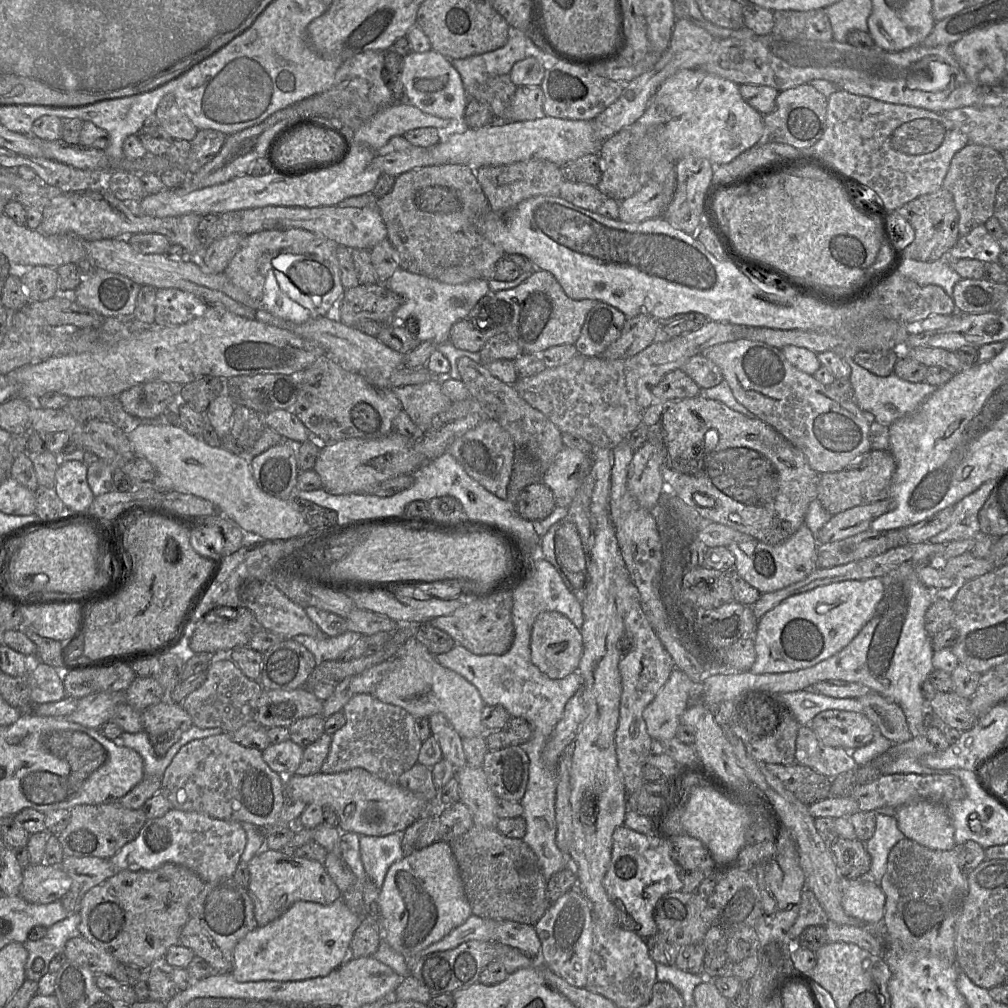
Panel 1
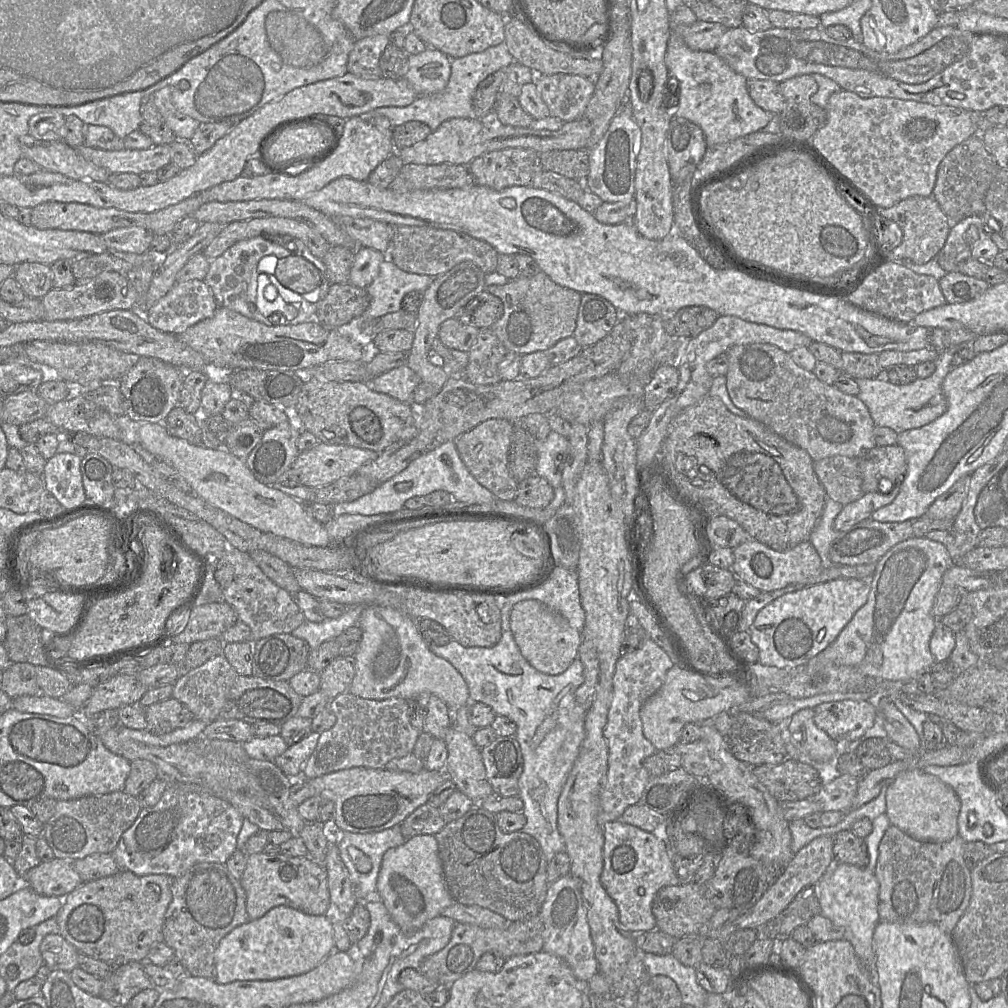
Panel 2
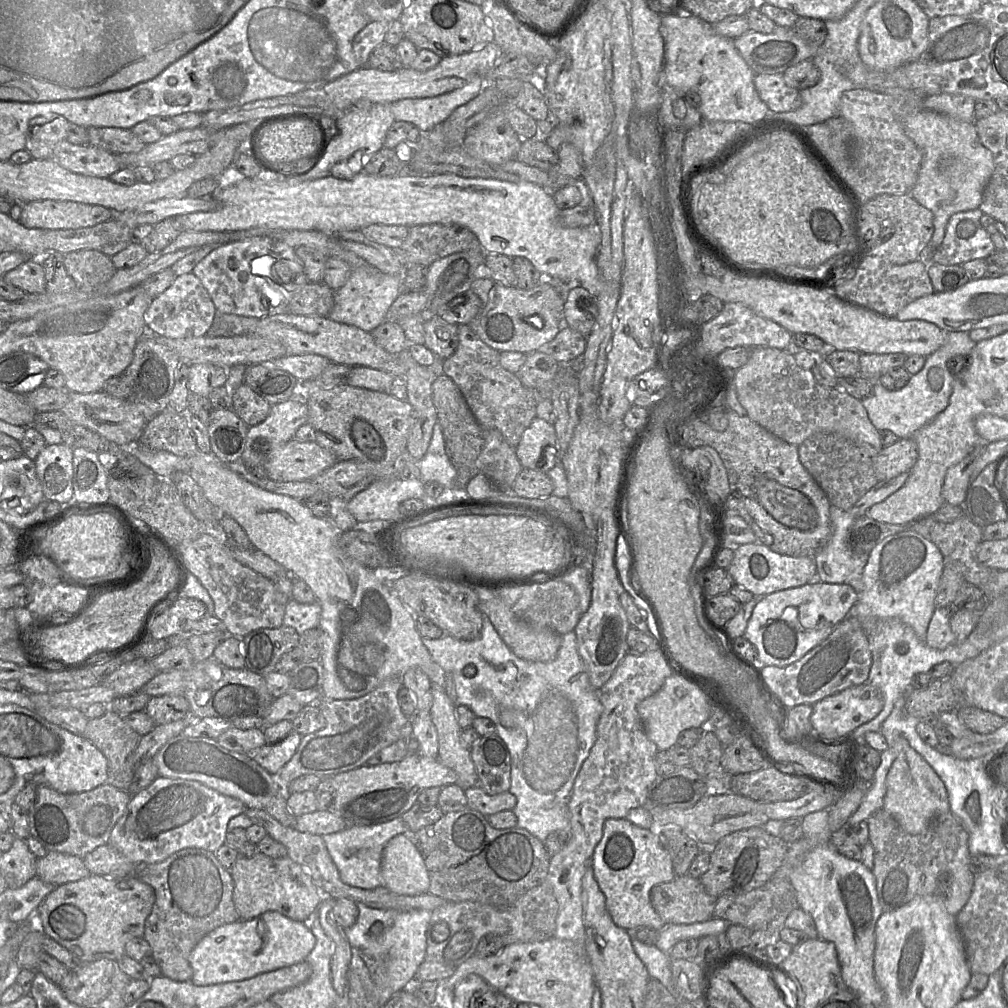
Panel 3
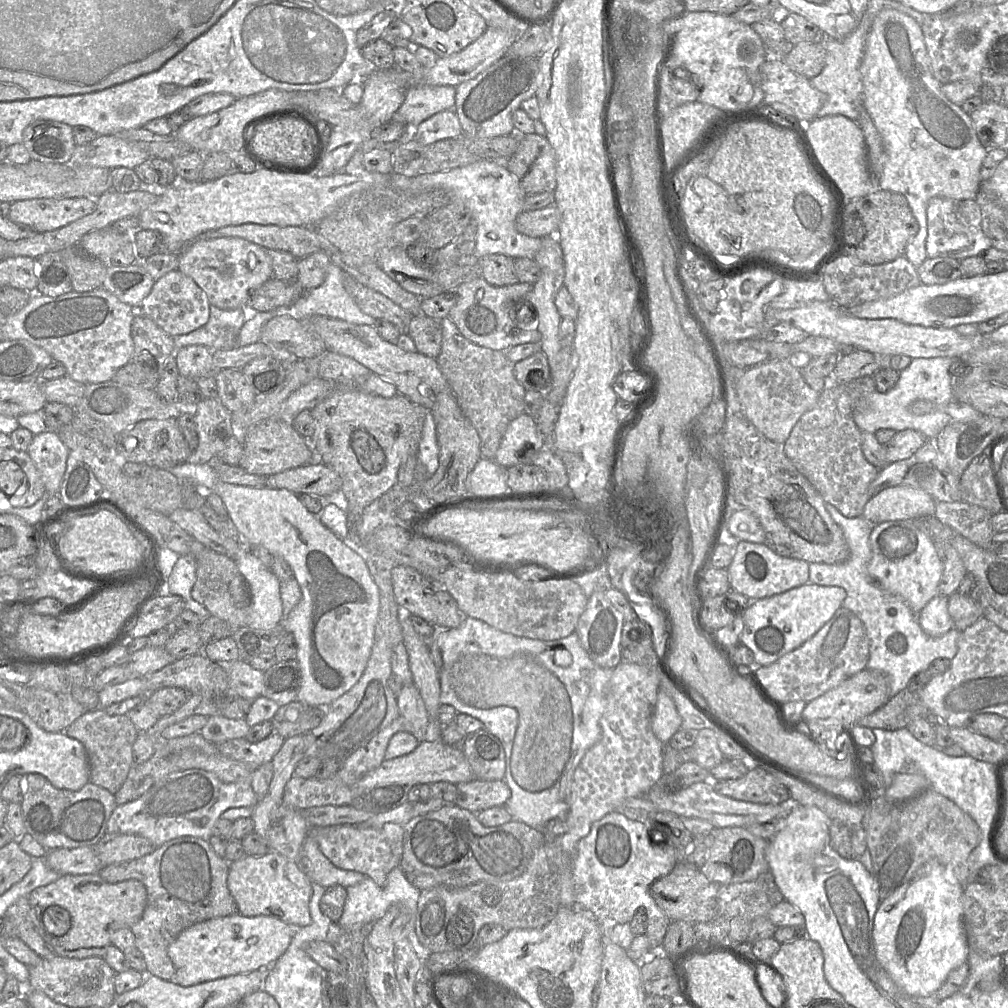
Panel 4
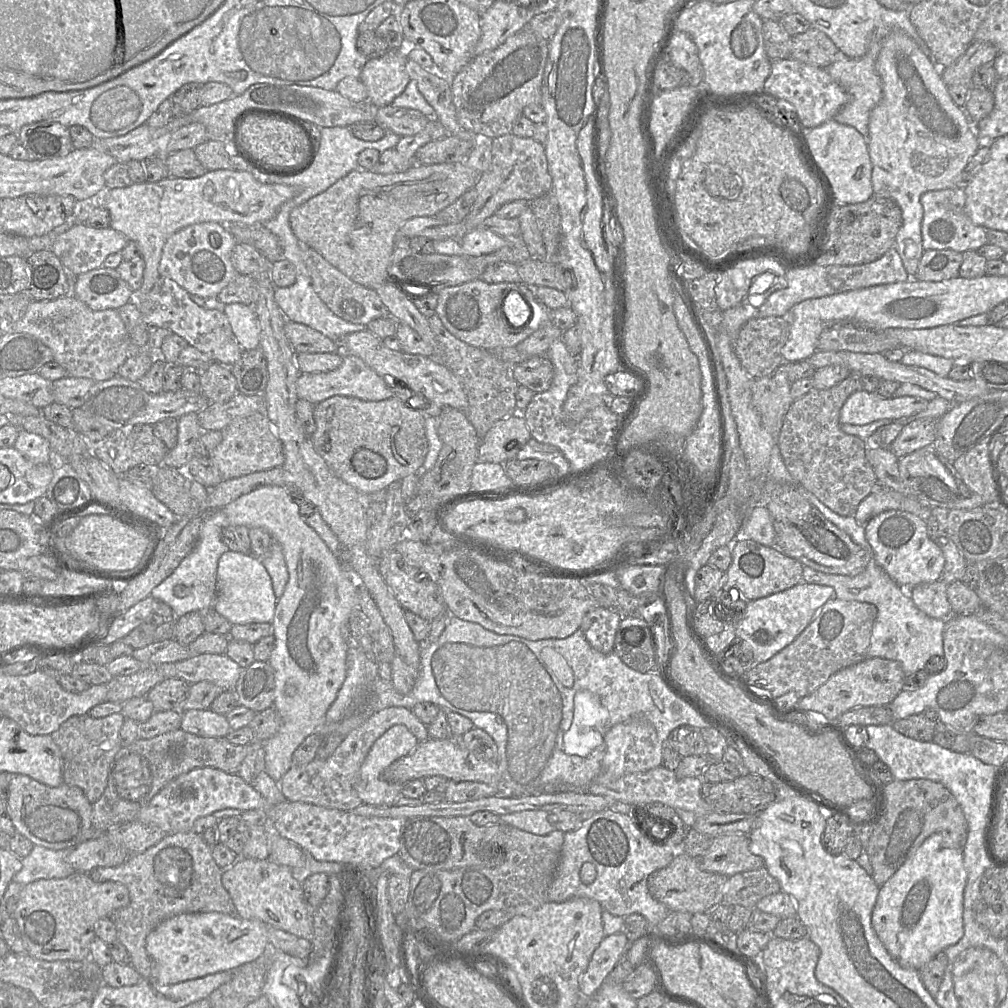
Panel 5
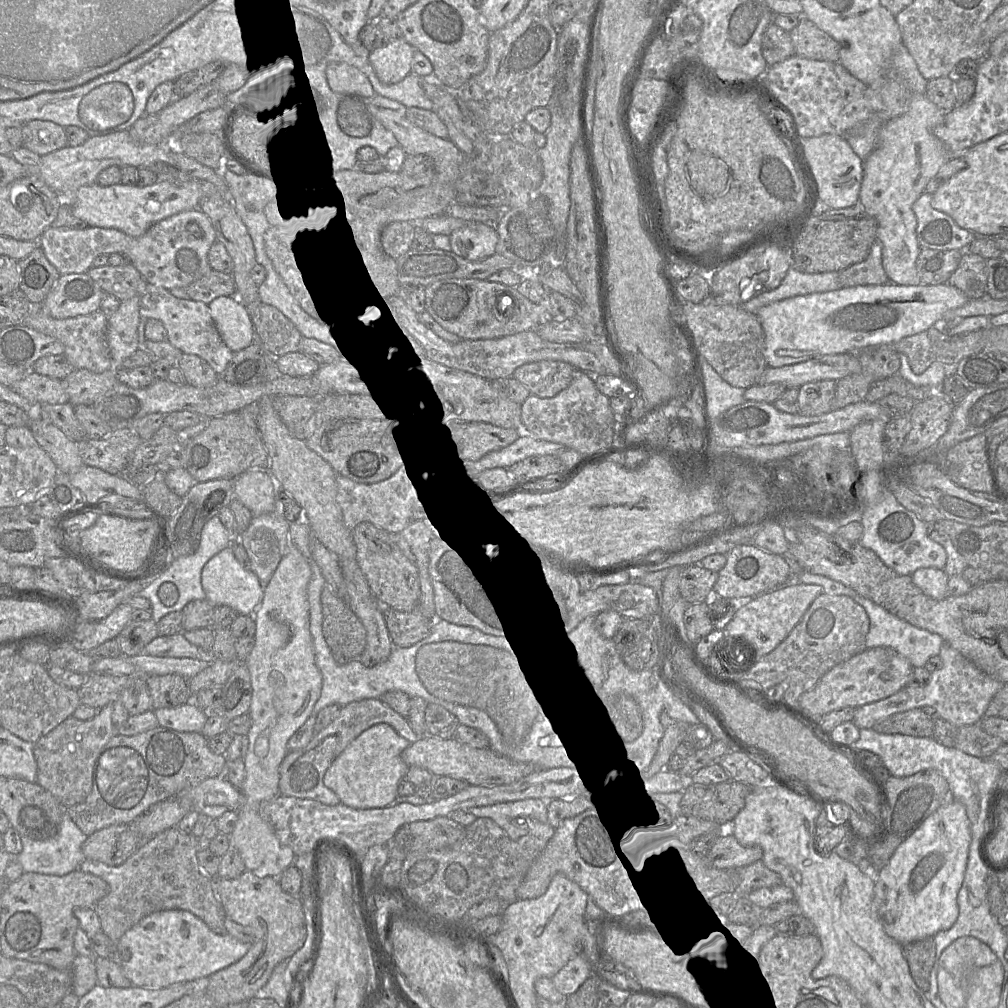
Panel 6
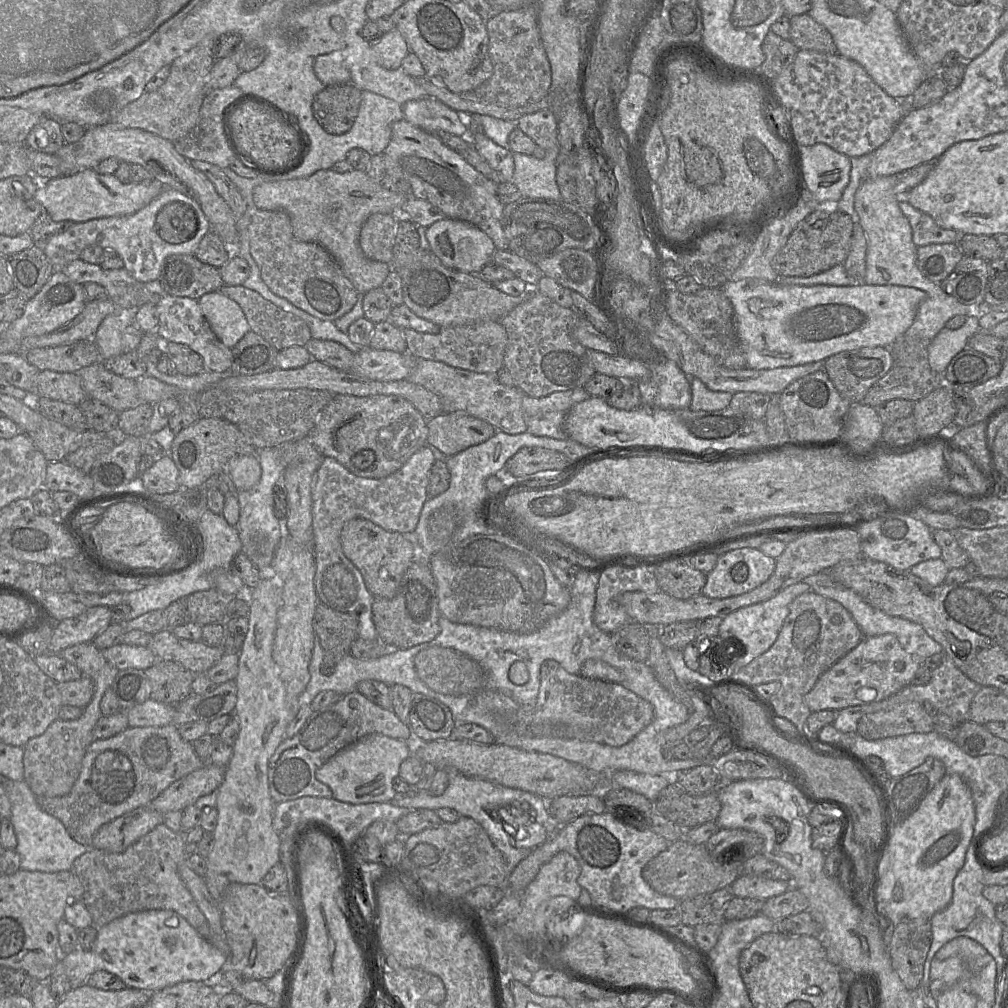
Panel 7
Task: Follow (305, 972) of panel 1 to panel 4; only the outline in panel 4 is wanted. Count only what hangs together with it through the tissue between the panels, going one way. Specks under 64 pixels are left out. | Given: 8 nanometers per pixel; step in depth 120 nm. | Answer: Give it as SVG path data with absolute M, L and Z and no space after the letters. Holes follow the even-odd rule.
M239 913L196 923L184 930L168 948L168 956L175 967L171 982L180 986L192 986L260 968L269 968L288 949L295 928L300 927L291 927L273 916L246 917Z

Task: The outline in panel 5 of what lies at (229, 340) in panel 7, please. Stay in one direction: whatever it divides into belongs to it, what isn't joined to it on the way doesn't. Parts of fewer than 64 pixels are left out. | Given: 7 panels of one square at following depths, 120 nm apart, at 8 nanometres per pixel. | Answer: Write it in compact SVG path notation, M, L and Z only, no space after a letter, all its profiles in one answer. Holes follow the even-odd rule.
M230 303L225 305L223 313L243 350L259 348L260 327L253 306Z

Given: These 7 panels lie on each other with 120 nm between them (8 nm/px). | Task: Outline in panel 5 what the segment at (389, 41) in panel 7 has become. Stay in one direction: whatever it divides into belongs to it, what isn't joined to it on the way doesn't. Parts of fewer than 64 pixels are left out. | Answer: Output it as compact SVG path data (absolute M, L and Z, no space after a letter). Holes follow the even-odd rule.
M390 49L385 55L368 59L360 80L367 90L367 100L378 107L391 105L411 80L406 71L408 57Z

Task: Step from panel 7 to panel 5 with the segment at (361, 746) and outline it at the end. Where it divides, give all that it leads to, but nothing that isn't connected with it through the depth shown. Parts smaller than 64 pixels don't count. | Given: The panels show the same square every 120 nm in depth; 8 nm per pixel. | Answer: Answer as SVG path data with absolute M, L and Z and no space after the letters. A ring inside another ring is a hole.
M403 725L392 726L375 741L361 766L356 782L356 790L363 804L389 806L402 796L403 785L387 782L382 774L393 762L412 752L418 742L418 739Z

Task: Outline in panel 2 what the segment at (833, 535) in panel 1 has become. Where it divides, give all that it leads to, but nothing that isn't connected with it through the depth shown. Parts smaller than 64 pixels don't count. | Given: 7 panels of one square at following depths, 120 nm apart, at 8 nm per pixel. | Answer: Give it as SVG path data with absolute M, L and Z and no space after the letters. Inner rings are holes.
M901 483L896 484L889 493L865 493L860 499L844 505L834 520L834 528L839 532L845 531L870 518L875 510L890 504L896 498L900 487Z

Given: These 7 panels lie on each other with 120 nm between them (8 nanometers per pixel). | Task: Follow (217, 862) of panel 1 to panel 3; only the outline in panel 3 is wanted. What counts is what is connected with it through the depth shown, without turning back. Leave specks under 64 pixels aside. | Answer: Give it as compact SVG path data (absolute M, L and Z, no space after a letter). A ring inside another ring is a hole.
M159 776L148 787L132 794L125 813L111 832L109 844L137 866L162 862L184 848L201 848L215 853L225 843L230 819L247 810L241 800L219 793L198 781Z

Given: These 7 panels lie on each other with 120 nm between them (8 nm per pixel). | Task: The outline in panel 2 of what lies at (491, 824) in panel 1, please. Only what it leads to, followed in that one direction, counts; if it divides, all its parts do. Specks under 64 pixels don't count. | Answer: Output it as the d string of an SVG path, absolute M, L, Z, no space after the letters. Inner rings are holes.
M453 725L444 742L448 751L445 773L456 785L457 790L478 805L494 793L487 780L480 749L470 736Z

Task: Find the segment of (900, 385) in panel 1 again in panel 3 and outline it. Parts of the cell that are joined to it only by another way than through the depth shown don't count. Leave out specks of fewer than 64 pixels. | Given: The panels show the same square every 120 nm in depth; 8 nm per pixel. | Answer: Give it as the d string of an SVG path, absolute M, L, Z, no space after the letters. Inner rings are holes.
M966 331L949 332L946 334L945 343L925 357L923 369L911 375L908 383L901 389L890 391L874 380L871 393L861 400L873 426L878 431L890 430L900 439L911 438L949 404L954 376L947 368L947 361L958 355L968 356L975 344Z

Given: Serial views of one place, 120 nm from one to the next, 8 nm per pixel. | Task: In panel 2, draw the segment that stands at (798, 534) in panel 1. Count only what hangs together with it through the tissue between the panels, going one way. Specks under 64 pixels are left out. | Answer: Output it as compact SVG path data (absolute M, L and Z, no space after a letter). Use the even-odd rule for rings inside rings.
M809 540L794 548L778 552L758 541L745 542L733 549L734 562L731 571L736 578L757 588L760 592L769 592L801 583L817 576L822 570L822 561Z

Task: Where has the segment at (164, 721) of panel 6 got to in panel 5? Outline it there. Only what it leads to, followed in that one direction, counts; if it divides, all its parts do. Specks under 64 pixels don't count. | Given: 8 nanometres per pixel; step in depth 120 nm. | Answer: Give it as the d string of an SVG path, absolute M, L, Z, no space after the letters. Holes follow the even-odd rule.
M210 708L182 712L180 729L201 737L226 737L231 731L226 717Z

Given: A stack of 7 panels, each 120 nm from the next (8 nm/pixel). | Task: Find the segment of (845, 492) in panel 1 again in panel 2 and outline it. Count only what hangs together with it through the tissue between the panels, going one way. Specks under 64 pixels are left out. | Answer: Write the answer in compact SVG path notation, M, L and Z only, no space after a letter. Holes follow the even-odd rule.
M898 445L875 446L859 458L864 493L889 493L907 472L904 449Z

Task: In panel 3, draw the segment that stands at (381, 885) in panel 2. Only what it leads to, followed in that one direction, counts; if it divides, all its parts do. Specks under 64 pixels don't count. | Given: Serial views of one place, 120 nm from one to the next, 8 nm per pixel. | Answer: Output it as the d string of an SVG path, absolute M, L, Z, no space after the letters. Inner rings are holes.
M398 835L384 847L381 862L382 885L399 895L428 893L429 874L424 859L410 835Z

